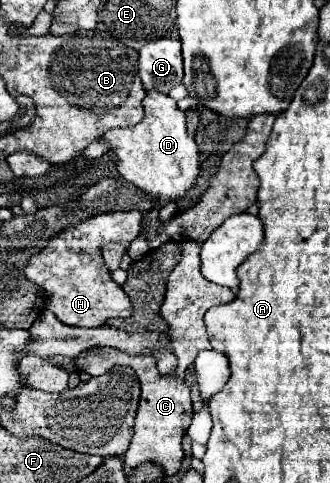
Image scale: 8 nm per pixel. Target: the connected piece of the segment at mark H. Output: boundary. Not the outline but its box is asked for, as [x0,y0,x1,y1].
[24,210,142,326]

